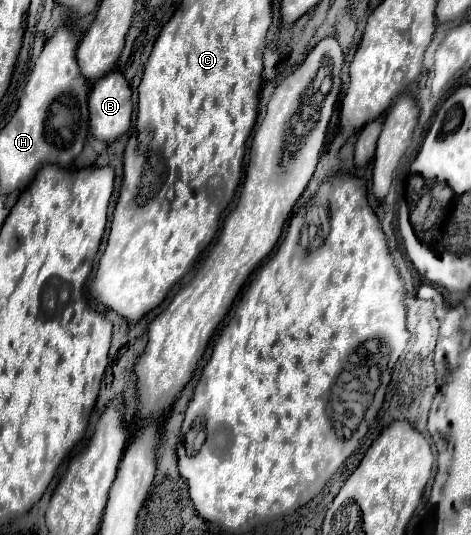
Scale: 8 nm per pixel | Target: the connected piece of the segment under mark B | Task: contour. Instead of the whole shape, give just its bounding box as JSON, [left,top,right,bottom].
[88,71,132,141]

